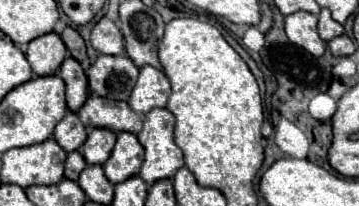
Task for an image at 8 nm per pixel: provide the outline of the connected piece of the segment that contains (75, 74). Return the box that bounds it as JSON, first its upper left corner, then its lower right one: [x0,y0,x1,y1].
[59,57,87,111]

